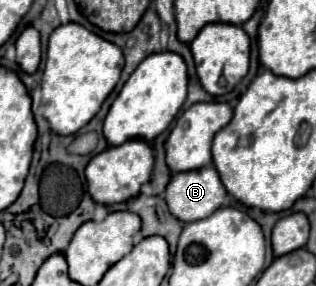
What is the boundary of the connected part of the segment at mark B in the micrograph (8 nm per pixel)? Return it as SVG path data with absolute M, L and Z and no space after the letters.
M214 166L172 174L166 188L166 204L180 222L208 218L224 204L226 190Z

